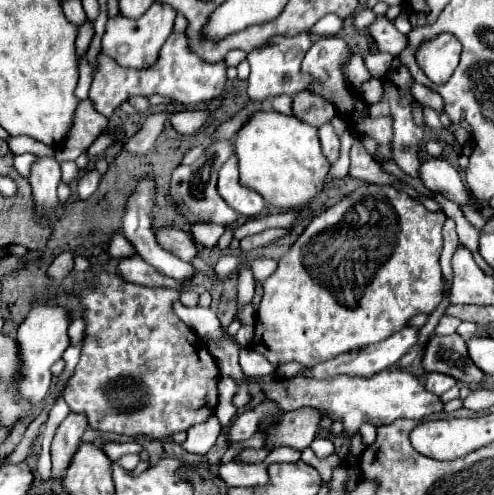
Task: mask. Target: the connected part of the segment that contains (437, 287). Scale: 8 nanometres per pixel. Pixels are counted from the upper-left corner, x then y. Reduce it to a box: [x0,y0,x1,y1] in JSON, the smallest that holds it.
[256,184,444,368]

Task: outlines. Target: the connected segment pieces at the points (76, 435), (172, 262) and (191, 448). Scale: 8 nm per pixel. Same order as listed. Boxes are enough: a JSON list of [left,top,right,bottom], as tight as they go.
[[52,414,88,478],[120,178,196,284],[182,416,222,454]]

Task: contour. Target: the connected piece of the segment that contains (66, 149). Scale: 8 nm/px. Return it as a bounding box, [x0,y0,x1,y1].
[56,100,108,162]

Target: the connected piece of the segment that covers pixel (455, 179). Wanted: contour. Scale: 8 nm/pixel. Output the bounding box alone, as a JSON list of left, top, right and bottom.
[420,160,474,206]

